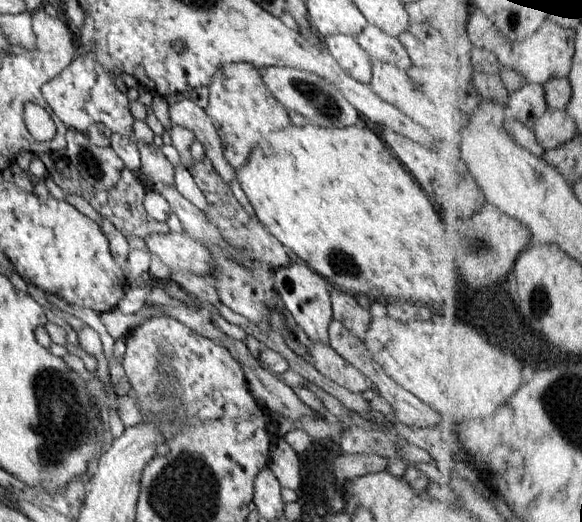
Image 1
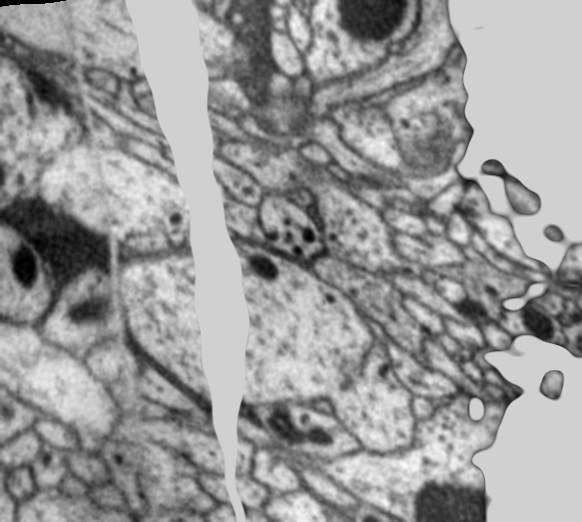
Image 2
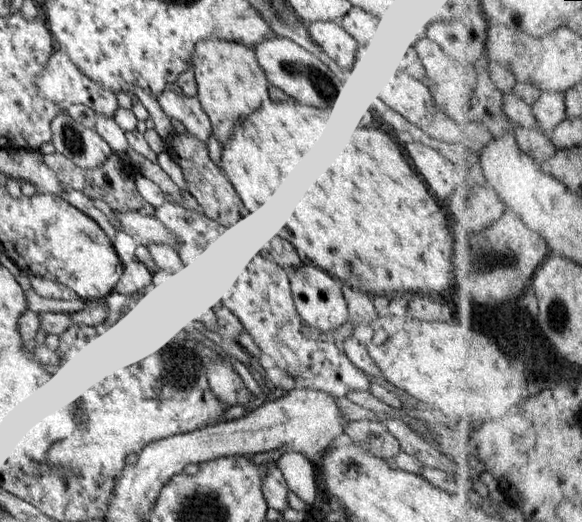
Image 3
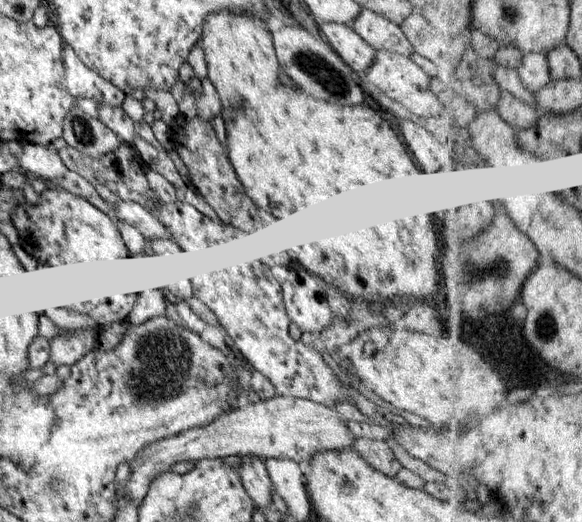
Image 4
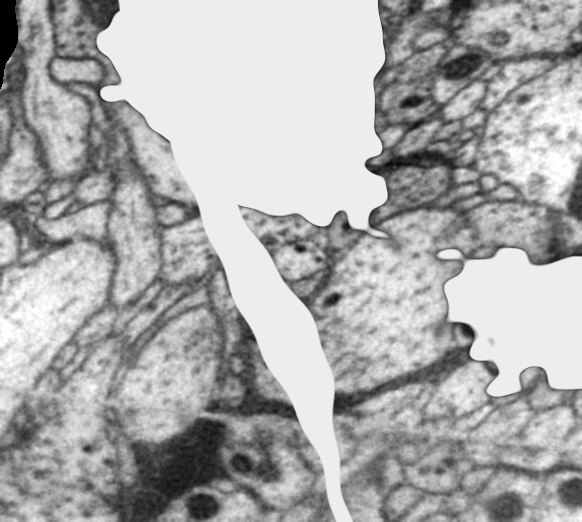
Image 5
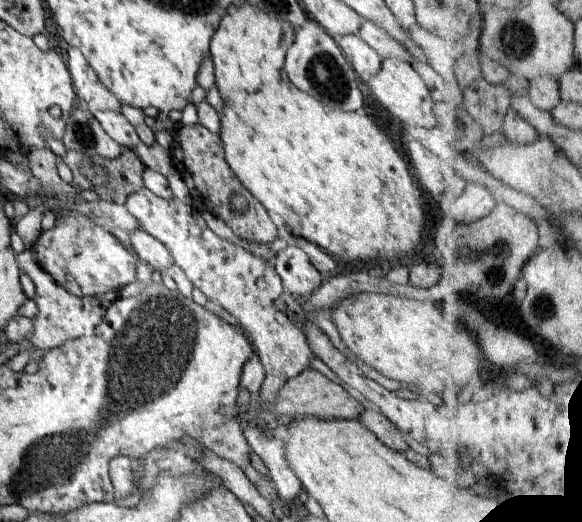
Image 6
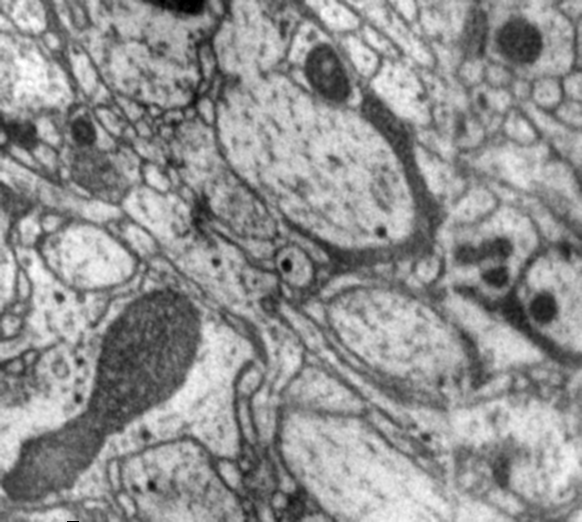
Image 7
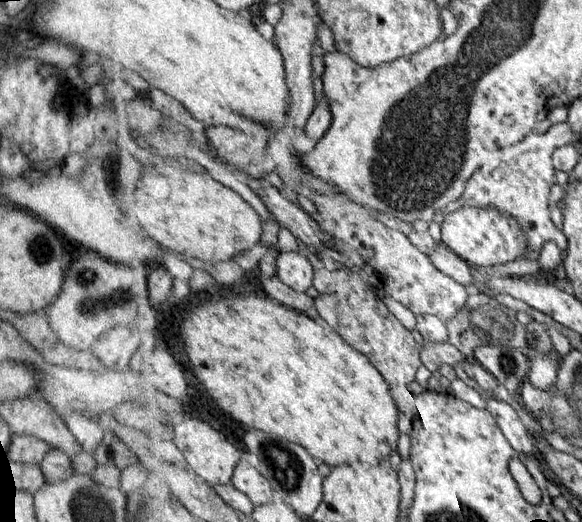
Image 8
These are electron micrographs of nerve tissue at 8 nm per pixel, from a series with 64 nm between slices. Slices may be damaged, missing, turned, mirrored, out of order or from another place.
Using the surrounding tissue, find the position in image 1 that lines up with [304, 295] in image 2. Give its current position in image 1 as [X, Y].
[302, 224]

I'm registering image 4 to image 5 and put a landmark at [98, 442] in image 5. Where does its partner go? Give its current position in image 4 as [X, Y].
[492, 428]

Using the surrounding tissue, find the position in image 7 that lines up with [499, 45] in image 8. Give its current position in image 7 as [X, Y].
[57, 444]

